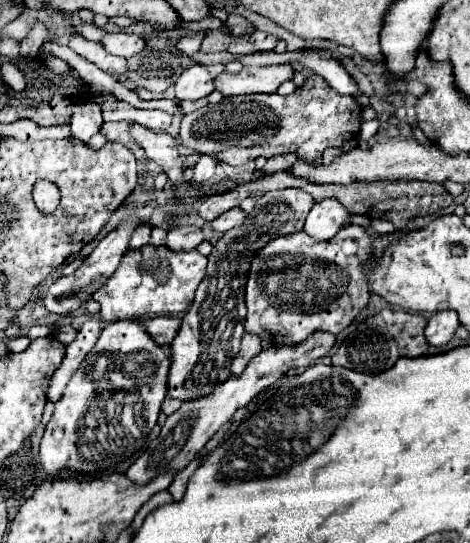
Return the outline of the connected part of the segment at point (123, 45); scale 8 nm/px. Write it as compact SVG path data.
M106 33L100 43L108 53L126 57L126 59L140 53L146 47L140 35L132 35L132 33Z

